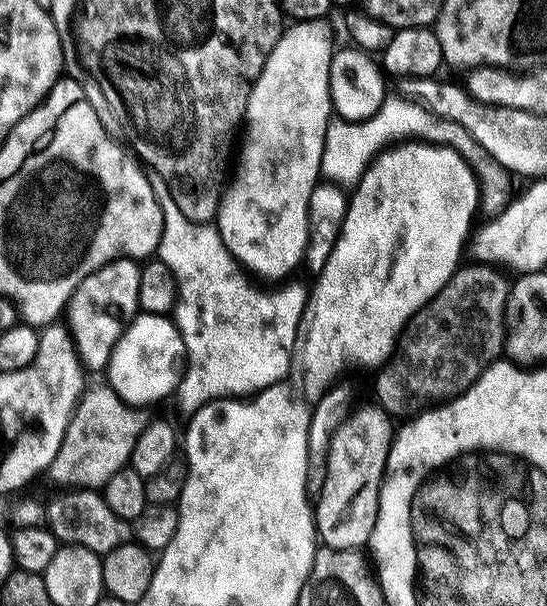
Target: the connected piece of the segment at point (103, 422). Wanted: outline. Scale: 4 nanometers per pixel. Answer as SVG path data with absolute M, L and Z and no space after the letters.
M88 385L84 389L65 428L61 448L57 448L49 477L60 482L65 486L63 488L98 491L109 476L113 476L113 472L124 469L130 463L133 444L137 444L137 436L141 436L147 427L149 415L146 409L123 402L112 386L102 385Z

